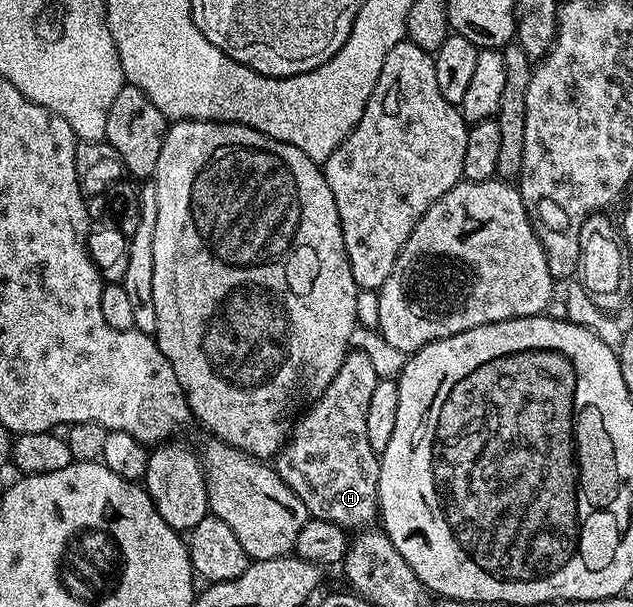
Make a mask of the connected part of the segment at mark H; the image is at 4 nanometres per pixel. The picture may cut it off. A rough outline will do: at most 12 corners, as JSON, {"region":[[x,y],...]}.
{"region":[[363,351],[273,459],[310,518],[379,519],[365,426],[379,381]]}

